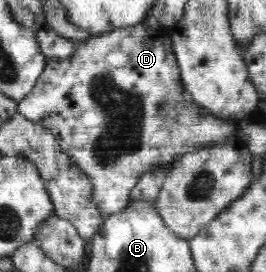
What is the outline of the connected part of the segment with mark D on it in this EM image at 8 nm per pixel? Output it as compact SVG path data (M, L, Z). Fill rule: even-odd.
M140 23L76 42L70 59L48 59L34 89L18 102L18 109L24 117L54 134L62 152L74 158L74 164L88 174L94 186L93 203L105 217L114 217L130 205L132 189L143 173L186 153L234 137L238 131L238 126L230 123L230 119L198 112L190 99L180 77L180 66L167 28Z

